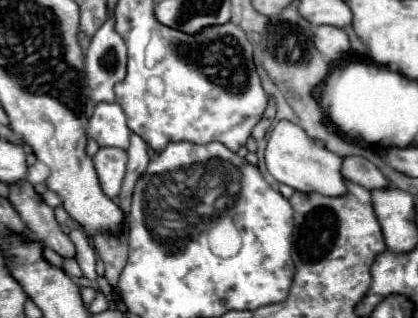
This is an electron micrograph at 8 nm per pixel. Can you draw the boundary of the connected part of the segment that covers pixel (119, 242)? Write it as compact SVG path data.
M124 228L122 236L110 236L110 234L102 232L102 234L96 234L92 238L92 242L94 242L98 256L106 264L106 280L112 288L112 294L114 294L114 298L118 298L120 296L118 278L128 260L128 230Z

